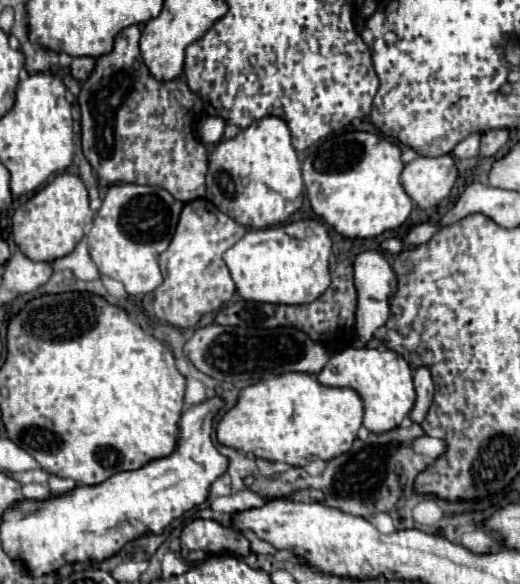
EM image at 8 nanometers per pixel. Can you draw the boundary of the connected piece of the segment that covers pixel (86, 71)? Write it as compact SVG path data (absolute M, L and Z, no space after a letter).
M74 58L70 64L70 74L78 82L84 82L84 80L88 80L92 68L94 68L94 58Z

